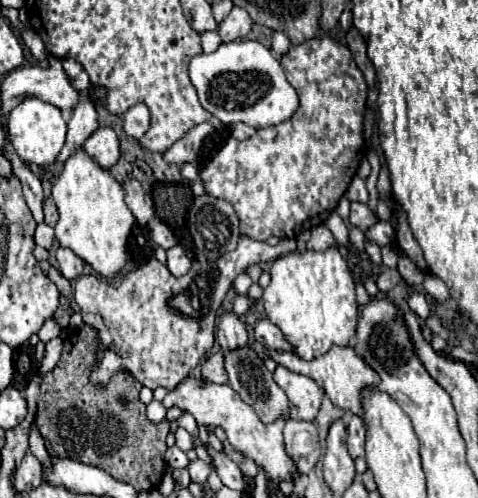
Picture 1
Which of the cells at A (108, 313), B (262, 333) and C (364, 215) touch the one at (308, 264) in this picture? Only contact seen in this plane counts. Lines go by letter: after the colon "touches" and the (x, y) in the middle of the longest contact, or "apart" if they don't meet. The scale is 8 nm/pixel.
A: touches (283, 254)
B: touches (281, 332)
C: apart

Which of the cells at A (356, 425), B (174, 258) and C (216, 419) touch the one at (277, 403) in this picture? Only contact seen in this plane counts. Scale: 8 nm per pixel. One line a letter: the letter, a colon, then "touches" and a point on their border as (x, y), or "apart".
A: apart
B: apart
C: touches (253, 408)

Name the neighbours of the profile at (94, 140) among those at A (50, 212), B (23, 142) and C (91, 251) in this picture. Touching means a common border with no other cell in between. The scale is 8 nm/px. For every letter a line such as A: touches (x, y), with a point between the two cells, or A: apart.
A: apart
B: apart
C: touches (94, 160)

